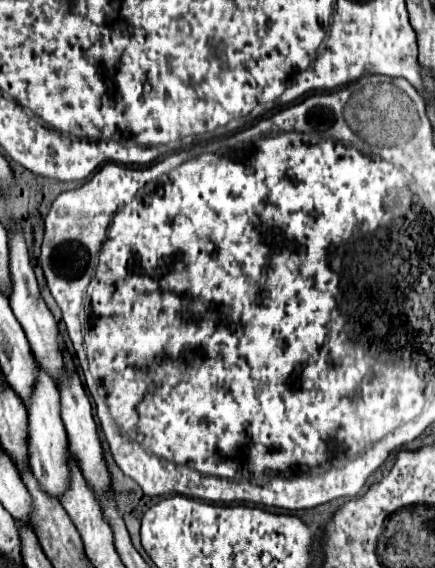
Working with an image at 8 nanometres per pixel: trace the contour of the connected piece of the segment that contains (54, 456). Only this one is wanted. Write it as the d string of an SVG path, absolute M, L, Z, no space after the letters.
M38 366L38 384L32 392L28 406L28 444L30 444L30 466L40 484L40 488L60 500L70 488L70 462L68 462L68 434L60 418L60 394L56 384Z

